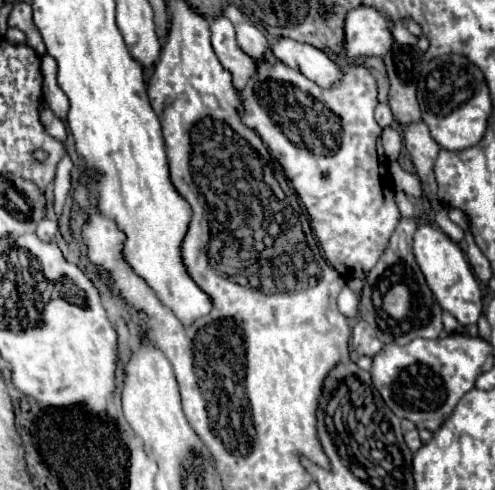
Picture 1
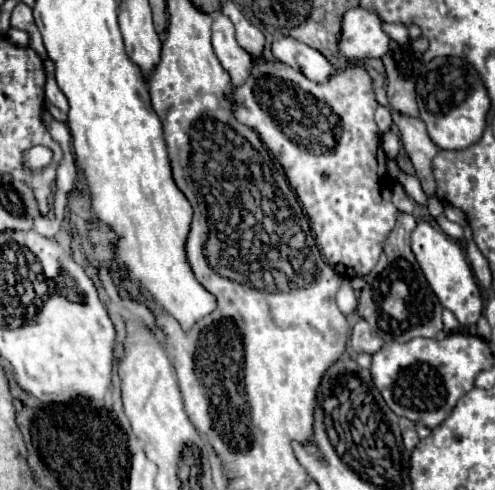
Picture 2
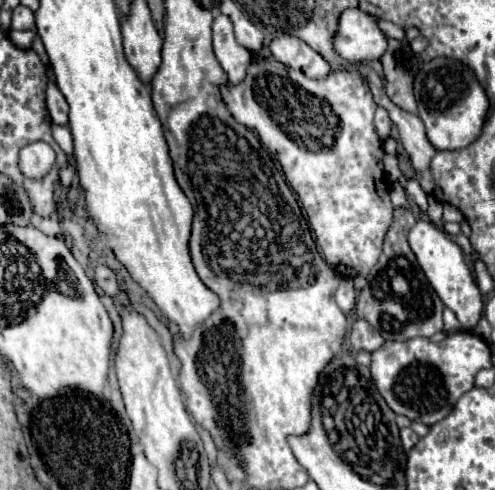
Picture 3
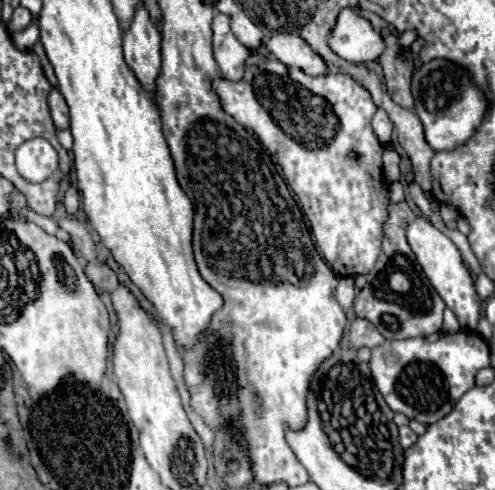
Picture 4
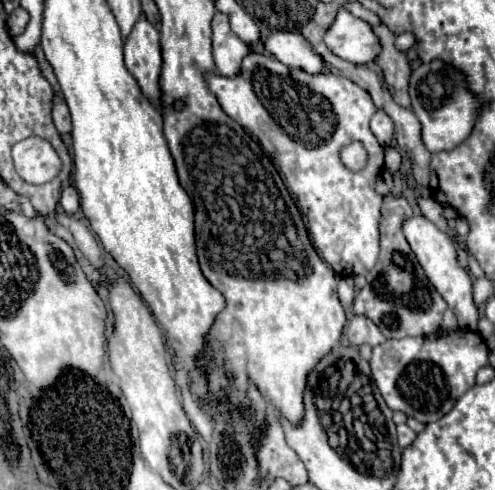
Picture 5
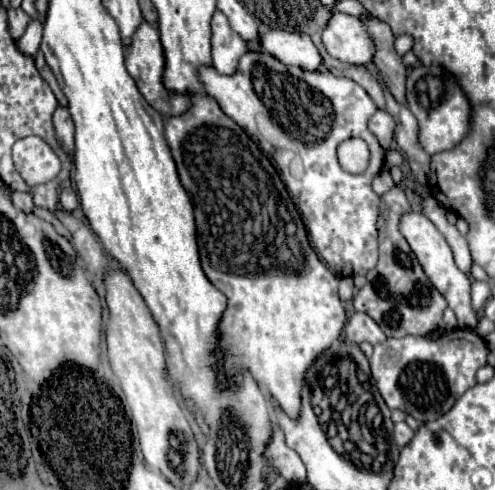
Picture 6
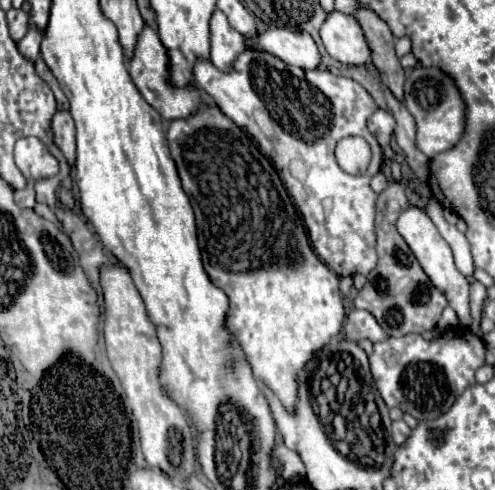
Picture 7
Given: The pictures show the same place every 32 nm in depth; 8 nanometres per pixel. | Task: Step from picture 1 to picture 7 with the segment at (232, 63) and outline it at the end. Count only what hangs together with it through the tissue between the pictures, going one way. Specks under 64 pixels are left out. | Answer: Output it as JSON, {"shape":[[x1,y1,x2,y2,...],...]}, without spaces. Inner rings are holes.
{"shape":[[216,8,210,20,210,60,216,68,228,70,236,56,244,50,244,36,236,32,228,18]]}

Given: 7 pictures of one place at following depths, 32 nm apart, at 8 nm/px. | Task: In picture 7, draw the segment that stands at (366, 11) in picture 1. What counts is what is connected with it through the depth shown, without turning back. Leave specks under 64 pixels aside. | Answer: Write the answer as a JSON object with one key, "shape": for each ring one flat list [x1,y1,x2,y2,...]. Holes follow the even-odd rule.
{"shape":[[330,12,320,28,320,36,328,54,338,62,362,66,370,60,364,32,350,14]]}

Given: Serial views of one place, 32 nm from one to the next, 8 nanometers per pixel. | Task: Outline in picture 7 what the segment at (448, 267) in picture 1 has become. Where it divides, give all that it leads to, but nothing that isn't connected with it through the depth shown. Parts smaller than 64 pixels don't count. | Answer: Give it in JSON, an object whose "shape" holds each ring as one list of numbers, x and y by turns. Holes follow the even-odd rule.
{"shape":[[408,206,400,212,398,220,396,220,396,228,400,232,400,236,406,240,406,244,410,246,412,254,416,256,416,260,420,262,422,270,426,272,426,276,432,280,432,284,436,288,440,288,440,292,444,292,448,304,456,310,460,324,464,328,470,326,472,318,470,318,470,306,468,306,468,280,458,272,458,268,454,266,454,258,452,258,452,248,450,244,440,236,436,224,430,220,430,216,426,214,426,210,418,208,418,206]]}

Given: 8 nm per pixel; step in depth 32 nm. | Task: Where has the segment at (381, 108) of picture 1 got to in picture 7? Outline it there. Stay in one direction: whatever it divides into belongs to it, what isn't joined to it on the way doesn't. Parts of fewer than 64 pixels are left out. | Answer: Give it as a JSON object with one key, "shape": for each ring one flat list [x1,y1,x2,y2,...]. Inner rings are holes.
{"shape":[[380,108,368,120,368,130,376,136,376,140,380,142,380,146,388,146,390,144,394,126,396,126,396,122,394,122,392,114,386,112,386,110,380,110]]}

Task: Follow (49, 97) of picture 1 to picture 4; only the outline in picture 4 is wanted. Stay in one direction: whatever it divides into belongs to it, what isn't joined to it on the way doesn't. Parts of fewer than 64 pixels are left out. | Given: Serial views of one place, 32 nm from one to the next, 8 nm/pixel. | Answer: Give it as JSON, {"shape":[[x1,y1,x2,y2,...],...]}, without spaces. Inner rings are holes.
{"shape":[[58,90,50,92,50,112,52,112,52,120,56,124,58,130,68,130,70,128,70,114,68,114,68,106,64,96]]}

